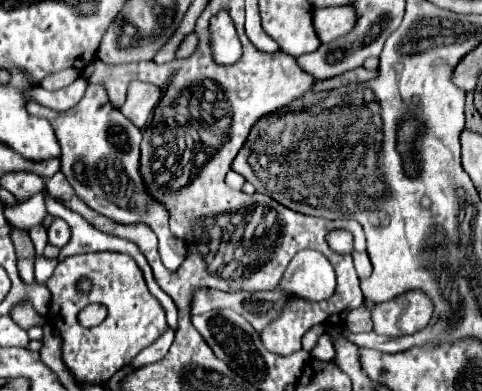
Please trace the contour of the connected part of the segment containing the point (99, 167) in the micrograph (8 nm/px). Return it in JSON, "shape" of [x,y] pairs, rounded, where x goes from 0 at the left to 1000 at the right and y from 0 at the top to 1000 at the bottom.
{"shape":[[[183,215],[166,261],[137,286],[104,281],[71,256],[54,266],[54,279],[62,292],[87,292],[87,302],[95,302],[108,317],[120,368],[129,379],[124,435],[145,460],[158,496],[191,537],[232,563],[245,563],[253,573],[266,573],[266,568],[311,573],[332,619],[336,670],[353,691],[365,691],[386,655],[386,629],[378,614],[361,609],[361,598],[349,588],[344,537],[328,517],[311,512],[295,471],[295,455],[286,440],[286,389],[290,389],[295,338],[290,327],[274,322],[270,307],[261,307],[247,279],[228,266],[220,228],[210,217]]]}

